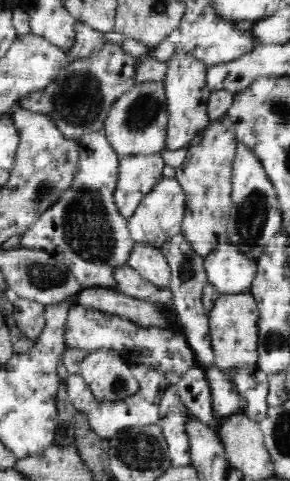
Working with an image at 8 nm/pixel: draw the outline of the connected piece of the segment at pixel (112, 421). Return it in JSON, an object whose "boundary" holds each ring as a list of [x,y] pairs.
{"boundary":[[[65,348],[62,351],[62,364],[66,367],[69,376],[66,379],[66,388],[73,402],[73,405],[87,415],[90,426],[95,430],[100,437],[111,438],[119,429],[127,427],[135,427],[135,425],[151,425],[157,424],[160,417],[160,399],[163,392],[170,386],[167,378],[156,369],[147,367],[146,365],[137,364],[133,367],[133,375],[139,382],[139,391],[127,399],[109,403],[108,401],[97,401],[94,398],[93,392],[90,387],[85,383],[80,373],[81,363],[89,352],[79,348]]]}

